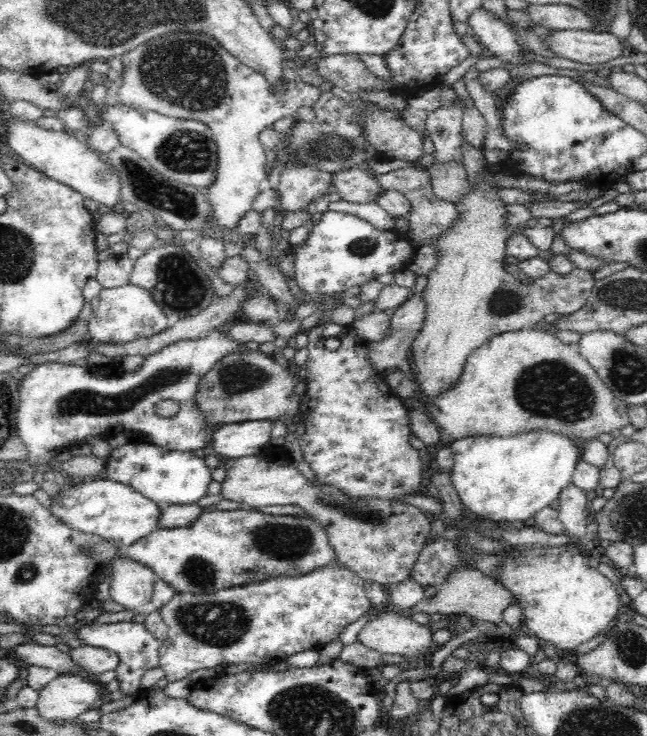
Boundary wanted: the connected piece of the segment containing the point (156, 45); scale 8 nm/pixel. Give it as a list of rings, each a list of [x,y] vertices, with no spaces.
[[[191,32],[164,35],[150,43],[141,44],[140,47],[122,55],[121,61],[124,68],[123,73],[119,75],[124,78],[124,82],[117,89],[120,104],[142,111],[159,112],[177,119],[196,119],[206,123],[214,133],[218,164],[214,180],[203,189],[207,202],[211,204],[211,212],[208,213],[207,220],[200,226],[196,236],[216,239],[220,243],[228,242],[228,235],[236,231],[242,216],[253,208],[254,199],[259,193],[259,184],[268,176],[269,152],[259,140],[260,132],[283,116],[295,114],[294,112],[298,112],[301,106],[310,108],[320,99],[321,88],[311,86],[300,78],[292,82],[282,78],[281,82],[285,82],[283,86],[285,93],[292,95],[292,100],[284,106],[284,98],[273,94],[268,78],[242,64],[210,36]]]

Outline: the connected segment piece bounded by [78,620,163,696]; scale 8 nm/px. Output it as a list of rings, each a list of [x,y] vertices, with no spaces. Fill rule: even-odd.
[[[84,622],[84,626],[78,628],[78,638],[83,645],[106,649],[116,653],[120,662],[115,668],[116,679],[119,680],[119,689],[124,696],[136,694],[140,691],[139,684],[145,672],[159,666],[159,656],[163,641],[158,640],[144,623],[130,622],[112,622],[106,624]]]

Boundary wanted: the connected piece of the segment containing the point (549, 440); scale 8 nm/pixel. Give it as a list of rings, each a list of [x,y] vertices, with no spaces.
[[[545,429],[506,437],[468,436],[451,440],[448,446],[454,453],[453,466],[448,470],[451,484],[466,512],[494,523],[530,523],[536,512],[550,506],[571,484],[582,456],[572,437]]]

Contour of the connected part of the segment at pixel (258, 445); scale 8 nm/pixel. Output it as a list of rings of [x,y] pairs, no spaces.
[[[252,420],[243,424],[228,424],[214,432],[212,448],[217,456],[238,459],[257,456],[268,446],[274,422]]]

